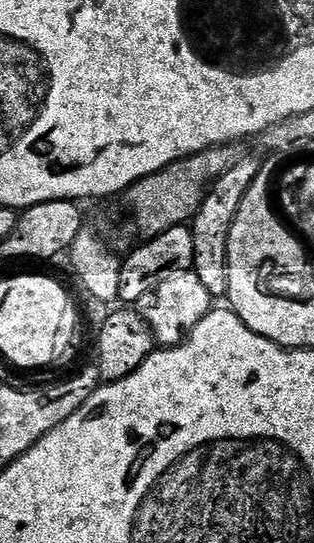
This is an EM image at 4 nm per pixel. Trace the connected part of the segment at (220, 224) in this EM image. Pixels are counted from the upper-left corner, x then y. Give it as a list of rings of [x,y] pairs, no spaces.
[[[245,155],[241,163],[237,163],[237,167],[229,167],[215,180],[215,184],[204,196],[201,207],[190,222],[189,228],[193,235],[193,255],[195,256],[194,271],[213,299],[226,298],[229,287],[229,231],[233,227],[233,219],[249,187],[255,182],[255,176],[260,171],[260,166],[254,165],[251,157]]]

